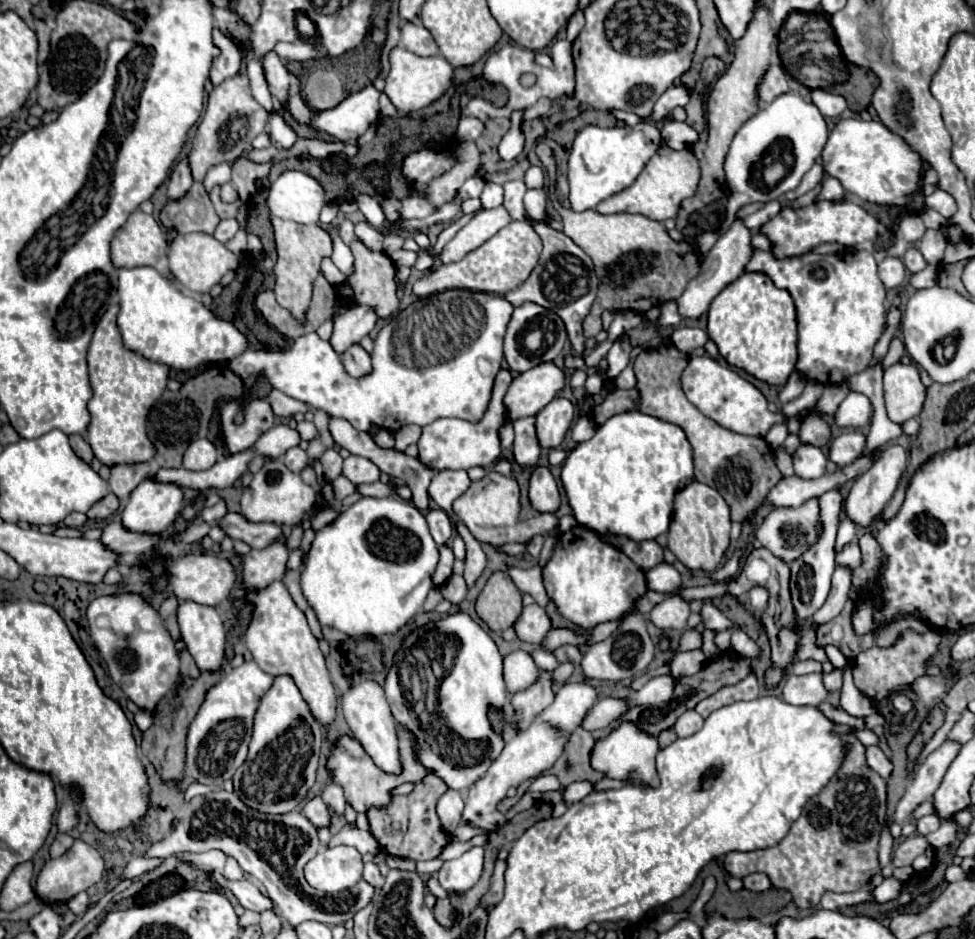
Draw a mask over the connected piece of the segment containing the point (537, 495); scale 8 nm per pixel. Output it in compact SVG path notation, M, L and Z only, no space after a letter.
M533 468L529 478L529 500L531 506L539 512L555 512L559 508L559 490L549 468Z

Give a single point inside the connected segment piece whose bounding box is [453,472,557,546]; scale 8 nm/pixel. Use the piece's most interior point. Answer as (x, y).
(494, 501)

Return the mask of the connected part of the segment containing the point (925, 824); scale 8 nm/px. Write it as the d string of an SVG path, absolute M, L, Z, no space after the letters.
M929 814L929 816L923 816L917 820L917 832L923 836L935 832L939 826L941 826L941 820L935 814Z

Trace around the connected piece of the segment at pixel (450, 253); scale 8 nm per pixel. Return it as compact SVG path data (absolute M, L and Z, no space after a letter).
M503 206L495 210L481 210L477 212L457 234L455 238L443 248L441 262L451 264L459 262L465 254L479 248L483 242L487 242L491 236L495 236L503 226L511 222L507 210Z

